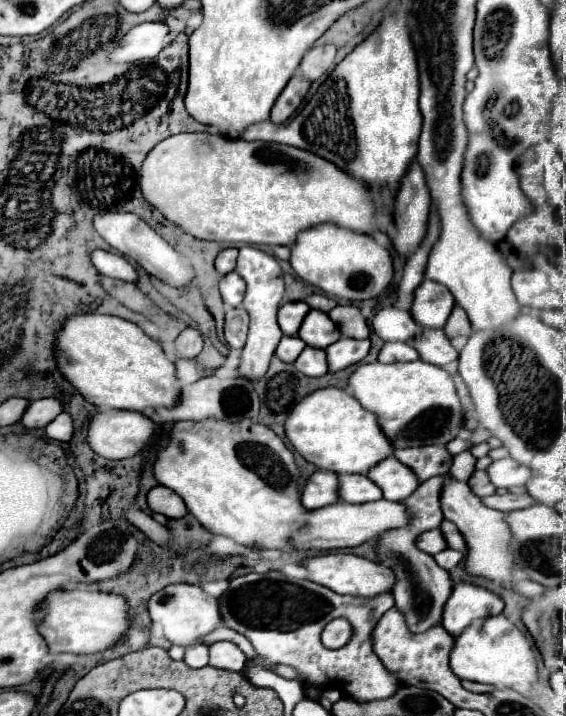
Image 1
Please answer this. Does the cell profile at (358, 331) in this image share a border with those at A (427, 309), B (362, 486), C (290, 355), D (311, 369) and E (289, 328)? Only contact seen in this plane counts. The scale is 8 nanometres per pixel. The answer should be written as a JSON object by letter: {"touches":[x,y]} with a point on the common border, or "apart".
{"A":"apart","B":"apart","C":"apart","D":"apart","E":"apart"}

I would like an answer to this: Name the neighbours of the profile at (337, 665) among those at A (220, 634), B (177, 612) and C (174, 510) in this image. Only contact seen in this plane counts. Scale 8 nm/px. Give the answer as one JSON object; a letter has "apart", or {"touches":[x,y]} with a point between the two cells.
{"A":{"touches":[246,638]},"B":{"touches":[220,615]},"C":"apart"}

